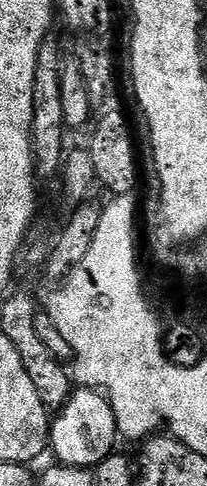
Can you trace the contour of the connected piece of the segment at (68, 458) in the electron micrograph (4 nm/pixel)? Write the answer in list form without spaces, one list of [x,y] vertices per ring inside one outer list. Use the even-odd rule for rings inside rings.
[[[76,388],[63,408],[54,414],[51,423],[49,449],[56,453],[64,465],[94,467],[99,465],[116,448],[115,437],[119,428],[113,415],[113,407],[102,393],[94,389]]]

